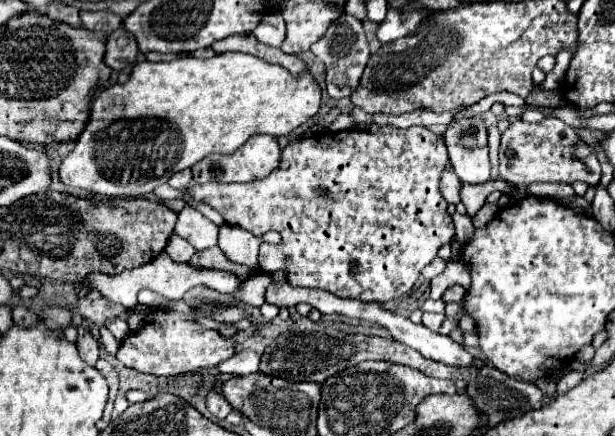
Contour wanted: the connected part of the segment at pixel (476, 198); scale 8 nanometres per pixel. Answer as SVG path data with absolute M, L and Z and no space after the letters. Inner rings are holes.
M487 181L483 185L461 185L461 203L467 207L467 215L473 217L485 203L485 199L495 191L495 181Z

